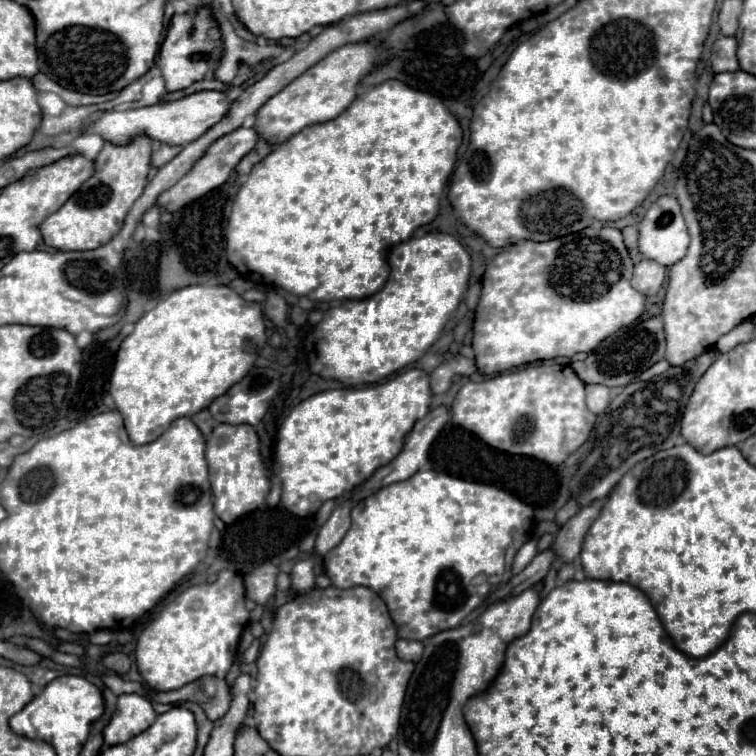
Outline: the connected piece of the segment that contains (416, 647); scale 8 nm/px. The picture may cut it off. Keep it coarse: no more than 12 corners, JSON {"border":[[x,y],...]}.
{"border":[[397,639],[397,655],[403,661],[419,661],[423,643]]}

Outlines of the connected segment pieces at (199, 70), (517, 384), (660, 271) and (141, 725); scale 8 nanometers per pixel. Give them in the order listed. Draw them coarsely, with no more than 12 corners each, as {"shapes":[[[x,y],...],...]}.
{"shapes":[[[173,15],[157,61],[179,91],[219,61],[215,19]],[[569,365],[459,389],[453,423],[549,465],[597,419]],[[643,259],[631,285],[643,295],[657,295],[665,281],[663,265]],[[123,693],[107,723],[107,745],[119,745],[157,719],[147,697]]]}

